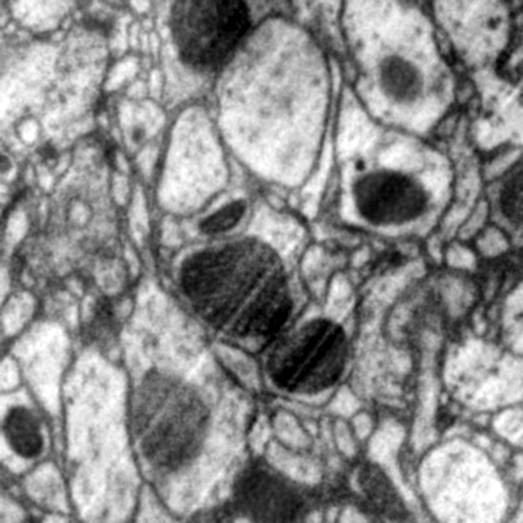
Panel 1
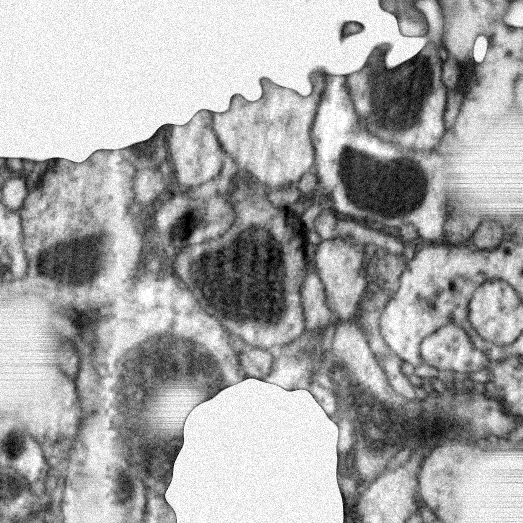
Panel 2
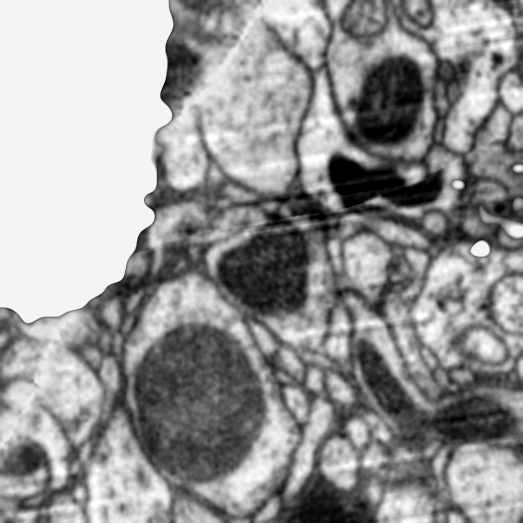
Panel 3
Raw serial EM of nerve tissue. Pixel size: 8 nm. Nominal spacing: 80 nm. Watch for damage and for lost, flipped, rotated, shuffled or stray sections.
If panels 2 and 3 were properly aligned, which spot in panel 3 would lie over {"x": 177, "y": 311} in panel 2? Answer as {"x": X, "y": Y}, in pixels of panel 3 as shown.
{"x": 202, "y": 304}

